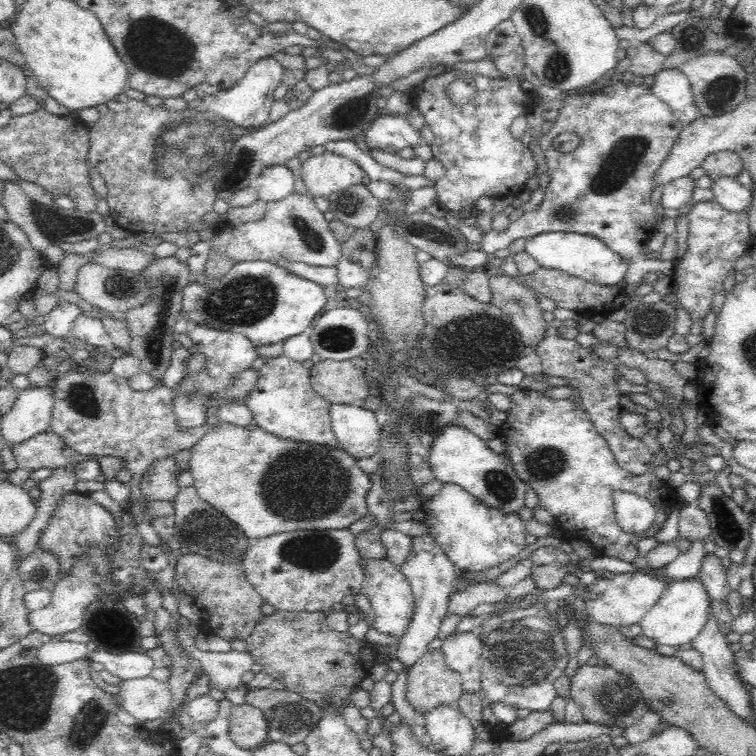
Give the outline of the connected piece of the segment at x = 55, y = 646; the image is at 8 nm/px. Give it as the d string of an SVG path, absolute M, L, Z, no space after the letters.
M51 638L44 646L38 648L36 657L44 666L56 666L67 662L86 659L90 646L86 643L75 643L68 640Z

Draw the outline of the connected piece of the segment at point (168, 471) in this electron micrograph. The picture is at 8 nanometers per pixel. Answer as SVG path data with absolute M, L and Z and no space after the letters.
M173 457L152 462L140 478L140 493L150 501L174 501L181 490L178 483L181 472Z

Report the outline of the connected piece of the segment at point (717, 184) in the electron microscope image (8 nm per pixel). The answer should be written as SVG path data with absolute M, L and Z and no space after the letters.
M720 176L711 186L713 200L719 202L726 210L742 212L752 202L752 190L744 187L736 176Z

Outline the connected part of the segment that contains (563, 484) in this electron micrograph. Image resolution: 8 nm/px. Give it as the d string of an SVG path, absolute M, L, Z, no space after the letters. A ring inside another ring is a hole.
M528 384L520 386L519 390L514 392L511 397L512 403L508 410L508 417L498 426L500 437L506 441L505 453L514 464L513 470L518 477L526 482L528 488L532 488L538 493L539 505L556 517L554 526L556 534L566 542L572 540L590 542L597 554L633 564L633 561L639 556L636 548L639 540L643 536L654 537L679 502L676 488L669 486L665 481L658 480L654 475L656 467L666 464L669 459L657 438L650 436L648 429L644 428L644 424L648 421L647 418L637 411L636 418L626 414L626 420L638 420L638 438L651 451L659 451L658 457L651 463L649 472L642 476L632 476L619 466L613 450L610 450L606 439L596 430L590 415L573 399L554 399L544 393L542 388L531 387ZM617 492L636 494L654 506L654 523L644 534L626 533L620 529L614 509L614 494Z

